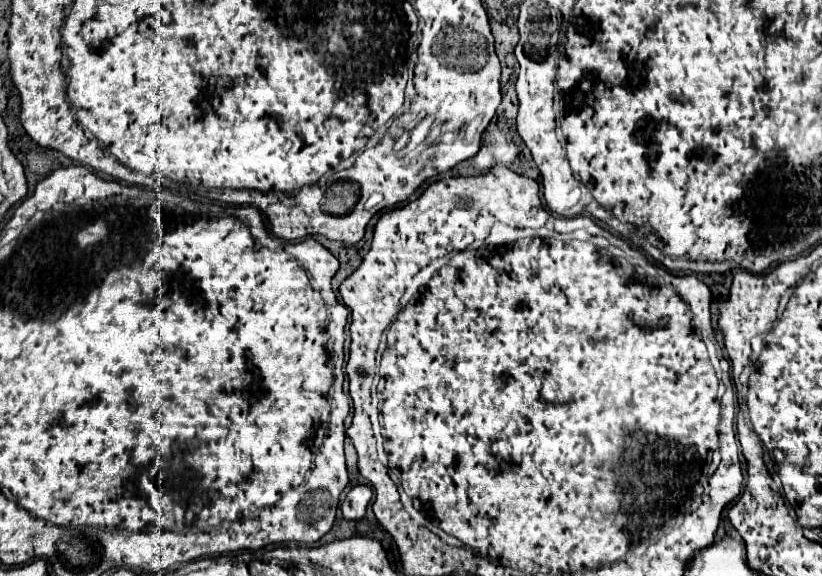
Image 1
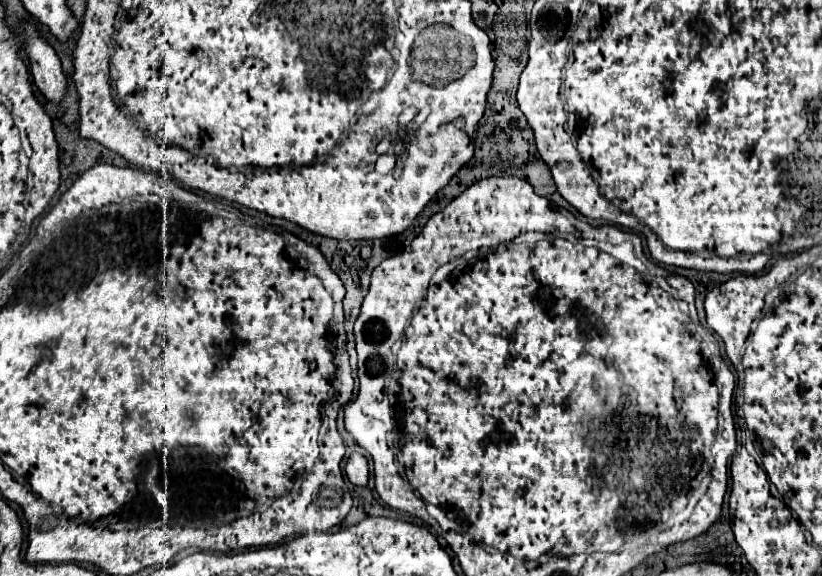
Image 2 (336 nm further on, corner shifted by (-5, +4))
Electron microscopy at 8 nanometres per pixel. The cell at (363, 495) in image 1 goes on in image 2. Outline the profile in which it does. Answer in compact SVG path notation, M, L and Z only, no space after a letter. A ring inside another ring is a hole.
M353 452L345 464L345 474L349 478L351 484L355 486L367 486L367 480L369 480L369 466L367 466L367 460L363 454L359 452Z

